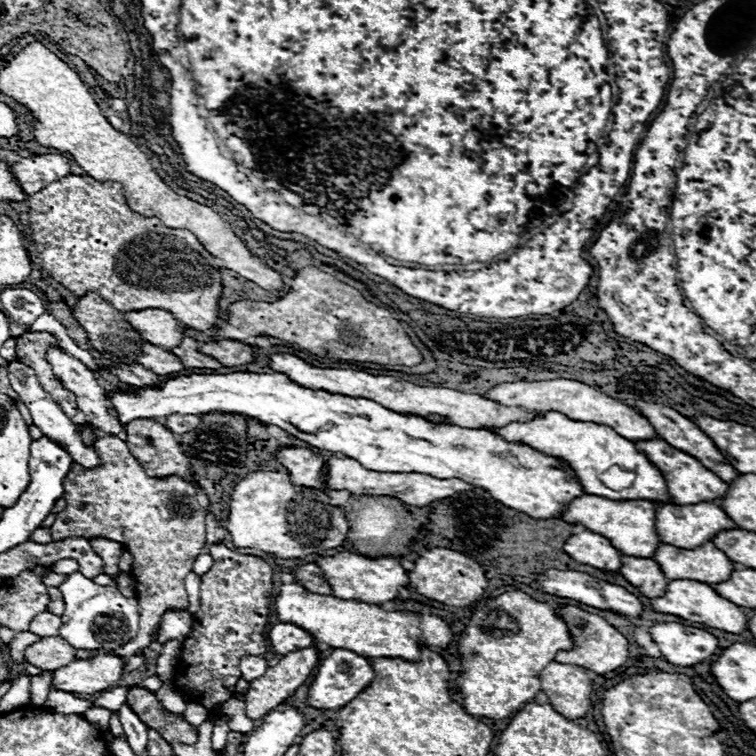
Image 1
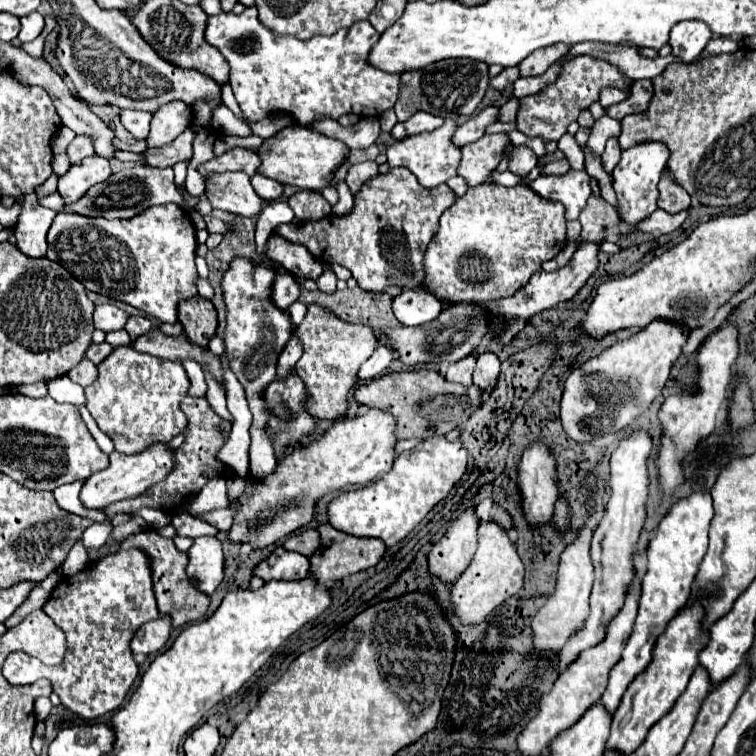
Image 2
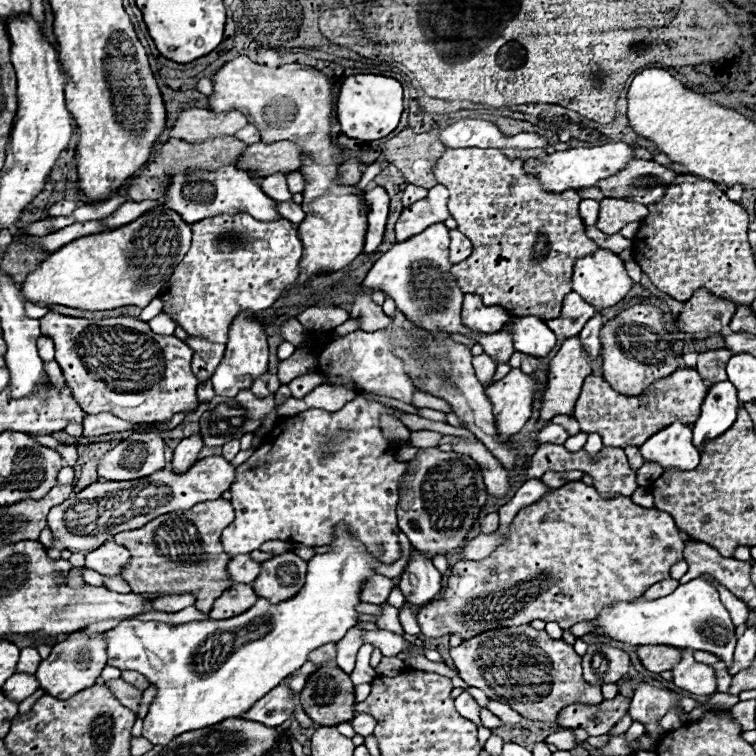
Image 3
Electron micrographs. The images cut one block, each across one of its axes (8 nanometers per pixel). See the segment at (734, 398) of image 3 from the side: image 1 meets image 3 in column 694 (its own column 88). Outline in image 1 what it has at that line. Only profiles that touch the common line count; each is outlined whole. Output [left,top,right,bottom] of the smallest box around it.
[78,422,98,444]

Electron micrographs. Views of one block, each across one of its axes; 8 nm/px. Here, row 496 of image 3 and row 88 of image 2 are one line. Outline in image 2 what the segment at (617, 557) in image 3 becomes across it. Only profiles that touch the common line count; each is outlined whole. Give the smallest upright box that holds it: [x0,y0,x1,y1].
[516,56,632,142]

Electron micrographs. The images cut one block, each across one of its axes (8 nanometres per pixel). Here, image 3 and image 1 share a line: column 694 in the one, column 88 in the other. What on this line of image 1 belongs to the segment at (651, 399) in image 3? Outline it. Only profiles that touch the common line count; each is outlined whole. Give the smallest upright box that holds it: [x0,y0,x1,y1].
[46,346,126,440]

